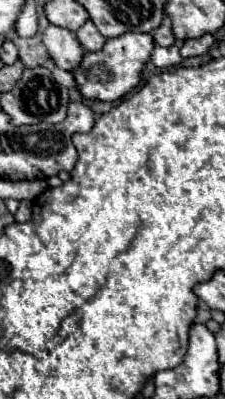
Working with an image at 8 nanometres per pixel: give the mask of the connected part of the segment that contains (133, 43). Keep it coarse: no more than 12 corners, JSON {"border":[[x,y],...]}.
{"border":[[127,32],[87,52],[73,72],[87,100],[131,92],[153,50],[151,34]]}

